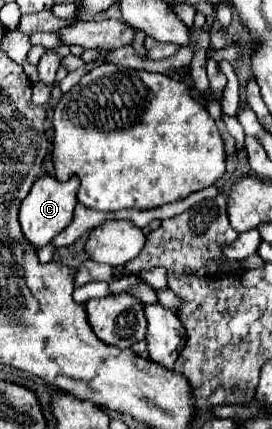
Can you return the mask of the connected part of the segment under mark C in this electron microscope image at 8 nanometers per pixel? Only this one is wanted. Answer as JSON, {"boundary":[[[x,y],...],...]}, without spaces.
{"boundary":[[[43,175],[35,181],[33,189],[29,191],[29,195],[25,197],[25,201],[21,203],[21,209],[19,209],[21,231],[35,249],[45,247],[57,233],[61,233],[73,221],[73,209],[77,205],[77,187],[79,187],[77,177],[69,179],[67,183],[59,183],[51,175]]]}

